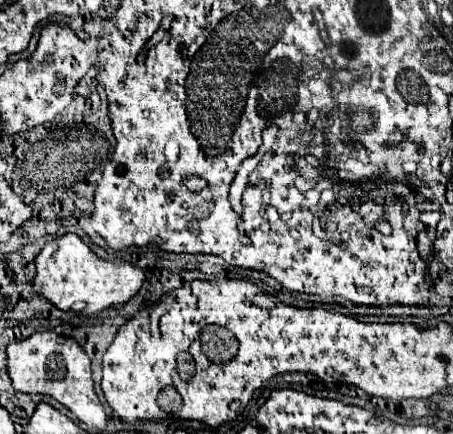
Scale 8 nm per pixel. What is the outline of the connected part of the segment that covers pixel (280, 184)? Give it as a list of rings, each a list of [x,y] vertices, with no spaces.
[[[261,170],[259,176],[259,188],[269,188],[271,193],[271,206],[275,207],[279,214],[294,212],[300,207],[298,200],[305,200],[305,196],[296,188],[295,172],[288,174],[271,174],[268,170]]]

